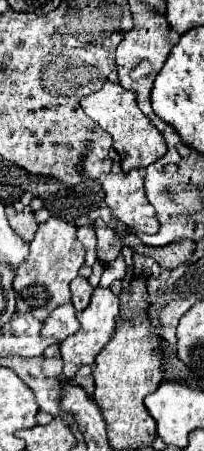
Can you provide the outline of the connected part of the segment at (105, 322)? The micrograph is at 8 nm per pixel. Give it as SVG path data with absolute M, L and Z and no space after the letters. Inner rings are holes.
M96 287L96 293L90 301L90 305L78 313L78 321L80 321L80 331L70 335L68 339L64 339L60 343L60 355L62 355L62 361L64 361L64 377L66 379L74 379L76 371L82 367L82 365L92 365L96 355L108 345L108 341L112 339L112 333L114 333L114 327L116 327L116 321L120 317L120 303L118 303L118 297L110 291L110 289L102 289L102 287Z

